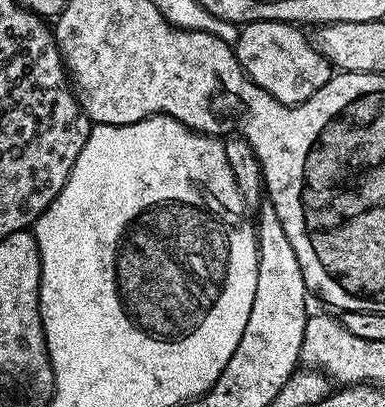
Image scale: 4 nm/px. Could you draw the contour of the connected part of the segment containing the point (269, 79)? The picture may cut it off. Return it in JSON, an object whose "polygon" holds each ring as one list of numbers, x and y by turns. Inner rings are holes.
{"polygon":[[256,20,238,31,235,51,237,61,250,80,271,94,281,104,301,104,315,94,331,75,331,65,312,39,304,36,302,29,283,20]]}

